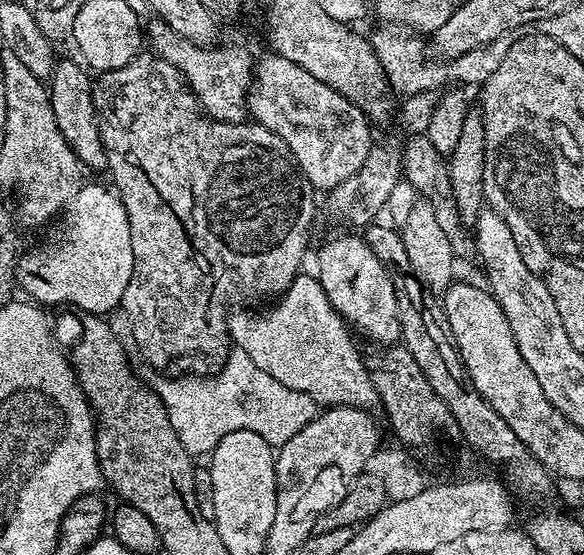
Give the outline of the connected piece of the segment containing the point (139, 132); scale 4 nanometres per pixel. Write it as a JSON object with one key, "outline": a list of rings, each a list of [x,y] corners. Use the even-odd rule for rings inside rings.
{"outline":[[[154,52],[140,53],[132,62],[121,68],[102,71],[93,82],[93,108],[99,121],[103,145],[109,148],[110,153],[116,159],[128,158],[130,162],[137,164],[137,168],[141,168],[141,172],[145,172],[145,176],[149,176],[149,184],[153,184],[157,196],[161,196],[161,200],[171,209],[173,216],[177,216],[177,220],[181,220],[189,240],[195,245],[196,252],[207,250],[205,261],[211,258],[210,262],[215,262],[215,266],[219,266],[219,274],[235,274],[235,278],[231,278],[231,282],[235,282],[235,286],[239,286],[239,282],[259,282],[259,286],[273,286],[277,292],[287,289],[288,279],[283,279],[283,270],[279,266],[287,266],[291,276],[300,273],[299,265],[302,264],[303,253],[307,250],[307,237],[310,236],[311,225],[315,222],[317,194],[312,190],[307,177],[299,171],[299,165],[293,152],[289,152],[289,148],[285,144],[285,140],[281,140],[281,136],[269,132],[264,126],[251,120],[218,122],[216,118],[204,114],[199,101],[188,90],[187,81],[183,79],[181,72]]]}

